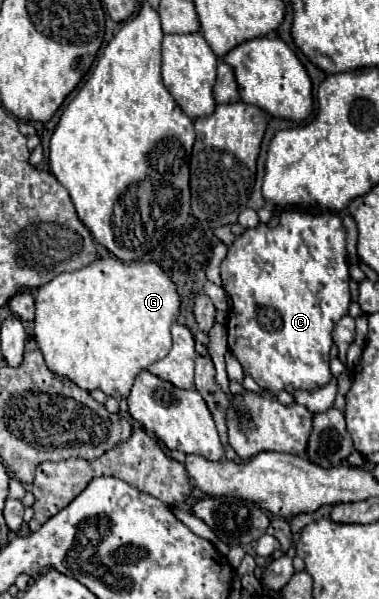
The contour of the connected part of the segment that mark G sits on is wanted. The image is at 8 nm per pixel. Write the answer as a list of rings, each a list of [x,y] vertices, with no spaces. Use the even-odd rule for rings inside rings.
[[[110,256],[98,258],[80,270],[58,274],[38,288],[34,338],[38,340],[46,366],[54,374],[72,380],[82,390],[100,388],[106,396],[122,400],[130,394],[134,376],[170,352],[170,326],[176,322],[178,314],[180,296],[176,284],[156,262],[122,262]]]

